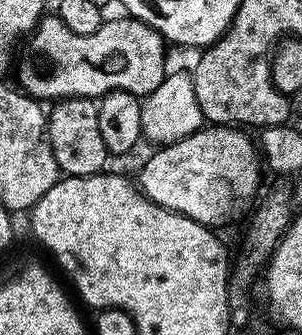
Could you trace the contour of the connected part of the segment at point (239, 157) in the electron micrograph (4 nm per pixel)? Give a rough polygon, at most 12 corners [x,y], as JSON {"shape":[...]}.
{"shape":[[235,125],[155,149],[147,198],[206,227],[259,187],[261,152]]}

